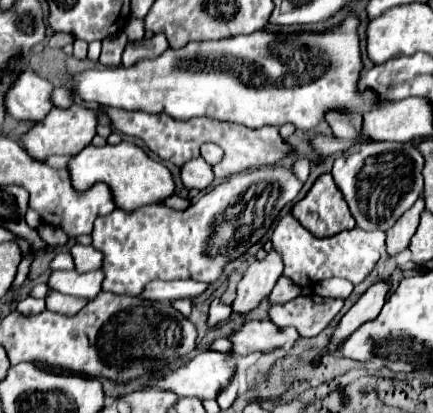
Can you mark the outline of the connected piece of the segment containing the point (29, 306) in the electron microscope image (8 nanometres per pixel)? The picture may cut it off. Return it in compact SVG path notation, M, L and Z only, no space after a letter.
M34 297L23 299L23 301L19 303L19 307L17 307L17 311L19 311L21 315L35 315L35 313L40 313L44 309L46 309L44 299Z

